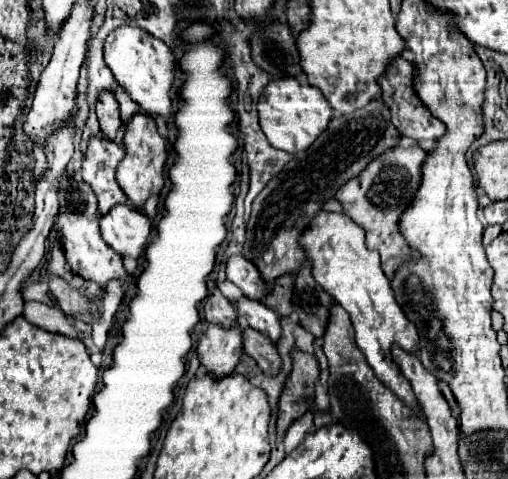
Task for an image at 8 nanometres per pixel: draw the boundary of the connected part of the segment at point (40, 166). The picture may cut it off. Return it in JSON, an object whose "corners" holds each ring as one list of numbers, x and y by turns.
{"corners":[[37,144,33,146,33,154,35,158,35,165,33,169,33,180,34,183,38,182,46,170,46,156,43,152,43,149,40,148]]}

